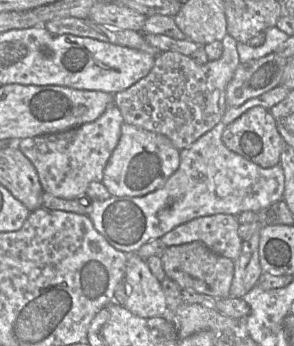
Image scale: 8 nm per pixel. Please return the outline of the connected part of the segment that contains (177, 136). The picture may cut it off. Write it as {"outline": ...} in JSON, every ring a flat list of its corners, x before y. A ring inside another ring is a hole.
{"outline":[[226,34,221,42,222,56,203,65,178,52,161,52,144,78,114,94,124,122,168,137,180,151,210,131,228,109,226,87,240,63,237,41]]}

